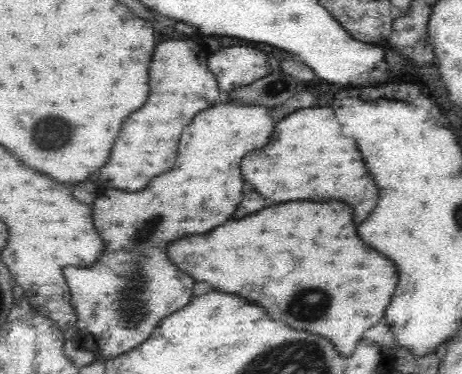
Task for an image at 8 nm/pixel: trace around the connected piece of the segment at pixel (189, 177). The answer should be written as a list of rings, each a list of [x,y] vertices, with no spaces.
[[[223,98],[223,102],[215,104],[215,108],[207,108],[207,112],[199,112],[191,124],[183,130],[179,150],[183,150],[183,162],[175,164],[163,176],[155,176],[147,188],[139,192],[123,192],[123,190],[105,190],[93,208],[95,228],[101,232],[107,248],[103,258],[93,268],[65,268],[65,280],[71,295],[71,306],[75,307],[79,330],[89,330],[93,340],[97,342],[95,354],[117,358],[141,344],[151,330],[157,327],[163,316],[183,308],[191,298],[193,280],[179,272],[169,258],[165,256],[165,246],[173,238],[181,238],[185,234],[203,234],[211,228],[229,220],[243,196],[243,174],[241,160],[249,150],[263,148],[267,140],[271,140],[271,132],[275,132],[275,122],[271,118],[273,107],[257,106],[257,103],[235,103],[233,99]]]

